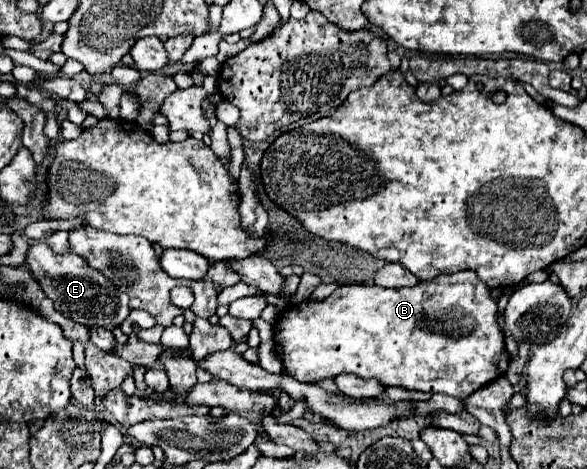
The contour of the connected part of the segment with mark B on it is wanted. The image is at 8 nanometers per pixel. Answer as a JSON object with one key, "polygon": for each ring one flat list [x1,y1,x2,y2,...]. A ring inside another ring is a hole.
{"polygon":[[458,271,458,273,442,275,442,277,438,275,430,281,420,281,414,287,402,287,402,289,384,289,378,285,374,285,374,287,342,285,324,301,304,301,302,305,290,305,286,311,282,311,276,325,274,325,274,347,276,347,284,367,288,369,288,373,292,377,298,377,298,381,320,381,320,379,336,377,340,373,354,373,354,375,360,375,364,379,374,377,388,387,398,385,398,387,412,389,412,391,446,393,446,395,454,395,458,399,464,399,464,397,472,395,474,391,478,391,480,387,502,377,508,369,508,363,510,363,510,355,504,347,504,335,496,323,496,299,490,295,490,289,486,285,482,285,482,281,478,281,478,277,472,271]]}

